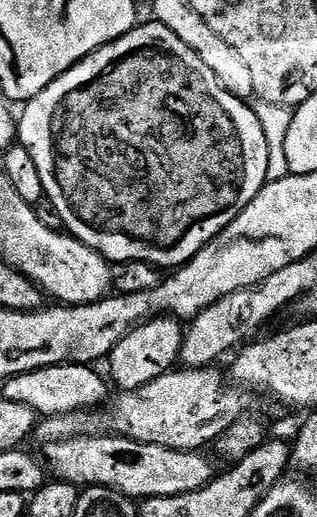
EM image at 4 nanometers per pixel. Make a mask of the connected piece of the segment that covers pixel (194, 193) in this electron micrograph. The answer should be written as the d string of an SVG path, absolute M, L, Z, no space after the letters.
M150 21L147 27L135 26L134 30L120 39L99 47L93 55L86 56L77 69L65 71L48 88L50 103L42 107L39 115L21 116L17 120L18 136L21 146L29 147L32 161L40 173L40 181L46 190L45 198L50 199L56 214L62 218L61 226L86 247L91 247L103 259L114 265L144 261L153 263L159 269L177 269L195 259L226 226L242 212L249 203L262 192L268 180L268 141L264 129L258 120L258 112L245 99L237 99L200 61L200 57L172 29L160 22Z

